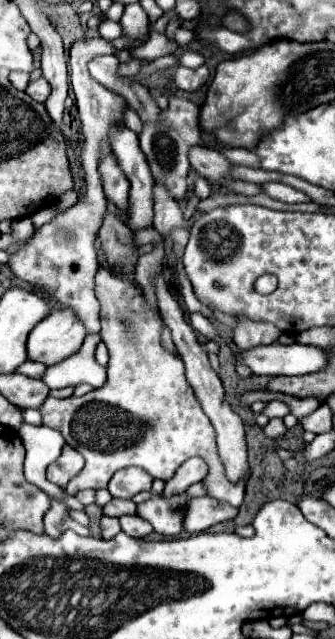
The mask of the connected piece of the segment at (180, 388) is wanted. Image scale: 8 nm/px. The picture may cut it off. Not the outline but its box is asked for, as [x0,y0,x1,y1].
[40,267,248,507]

